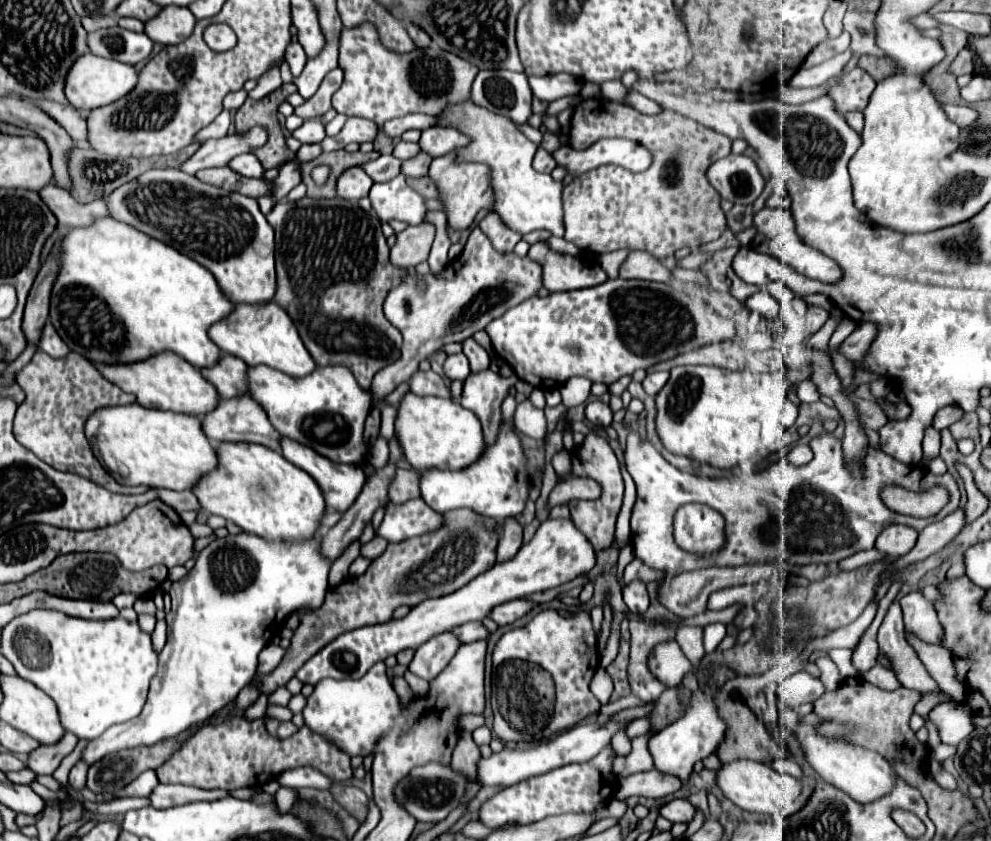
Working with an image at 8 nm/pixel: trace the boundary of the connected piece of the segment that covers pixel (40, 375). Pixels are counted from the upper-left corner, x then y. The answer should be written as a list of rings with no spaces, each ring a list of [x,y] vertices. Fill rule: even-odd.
[[[38,351],[32,361],[28,365],[24,365],[18,373],[18,379],[22,375],[22,381],[20,385],[24,387],[26,391],[26,399],[24,403],[18,405],[18,411],[16,411],[16,419],[14,419],[14,435],[16,435],[16,441],[22,443],[26,449],[30,449],[32,453],[36,453],[44,463],[52,465],[54,469],[58,471],[70,471],[70,473],[78,473],[78,475],[86,475],[88,479],[94,479],[96,483],[102,483],[106,489],[114,491],[114,493],[146,493],[150,487],[146,485],[138,485],[138,487],[130,487],[130,485],[120,485],[108,471],[106,467],[96,459],[96,455],[92,453],[92,447],[90,447],[90,441],[86,439],[84,435],[84,425],[88,421],[88,417],[100,407],[114,407],[114,405],[130,405],[130,403],[136,403],[136,397],[134,395],[128,395],[124,393],[118,385],[110,383],[108,379],[104,379],[100,375],[100,371],[94,367],[94,363],[82,359],[80,355],[74,355],[74,353],[68,353],[66,357],[62,359],[54,359],[42,351]],[[24,375],[34,375],[34,381],[24,381]]]

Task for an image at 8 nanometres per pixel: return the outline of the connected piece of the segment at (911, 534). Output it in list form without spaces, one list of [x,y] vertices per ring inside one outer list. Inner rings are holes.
[[[892,523],[888,525],[876,539],[876,549],[888,553],[890,557],[900,557],[906,555],[918,539],[918,531],[910,525],[900,525]]]

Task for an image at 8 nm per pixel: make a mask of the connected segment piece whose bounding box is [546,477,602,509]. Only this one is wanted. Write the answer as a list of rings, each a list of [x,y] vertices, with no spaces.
[[[590,477],[568,479],[562,485],[556,485],[548,497],[546,507],[552,509],[558,503],[568,503],[568,499],[598,499],[602,495],[602,487]]]

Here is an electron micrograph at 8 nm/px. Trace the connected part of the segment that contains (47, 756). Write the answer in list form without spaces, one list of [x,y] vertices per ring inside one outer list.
[[[66,733],[62,737],[62,741],[58,741],[54,747],[38,747],[28,755],[28,763],[26,767],[32,769],[36,775],[52,775],[60,761],[70,755],[74,751],[74,745],[78,743],[78,739],[72,733]]]

